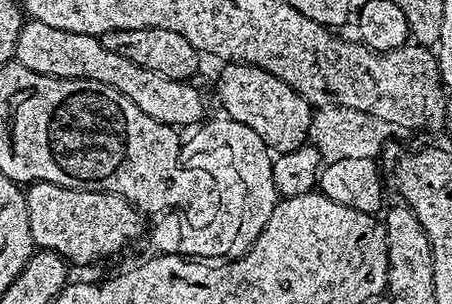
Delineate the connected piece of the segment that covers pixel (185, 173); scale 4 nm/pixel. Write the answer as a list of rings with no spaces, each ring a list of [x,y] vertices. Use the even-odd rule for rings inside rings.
[[[221,115],[218,121],[212,119],[196,126],[181,147],[181,170],[175,175],[173,186],[179,211],[189,213],[189,225],[185,225],[185,245],[193,249],[194,259],[232,259],[241,257],[259,239],[263,227],[271,219],[271,211],[277,205],[279,194],[275,179],[271,179],[273,157],[269,146],[247,127]]]

